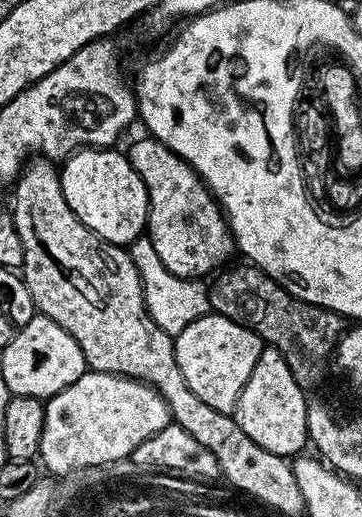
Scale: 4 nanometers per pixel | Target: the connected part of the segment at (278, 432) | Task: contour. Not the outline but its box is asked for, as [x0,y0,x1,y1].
[234,347,308,459]

